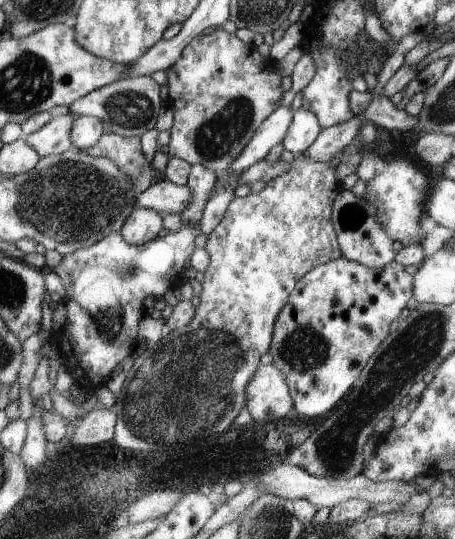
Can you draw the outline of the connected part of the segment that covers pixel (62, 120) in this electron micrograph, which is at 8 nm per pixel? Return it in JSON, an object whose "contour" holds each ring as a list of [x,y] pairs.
{"contour":[[[70,112],[51,120],[27,136],[24,141],[41,157],[58,155],[71,148],[70,130],[75,116]]]}

